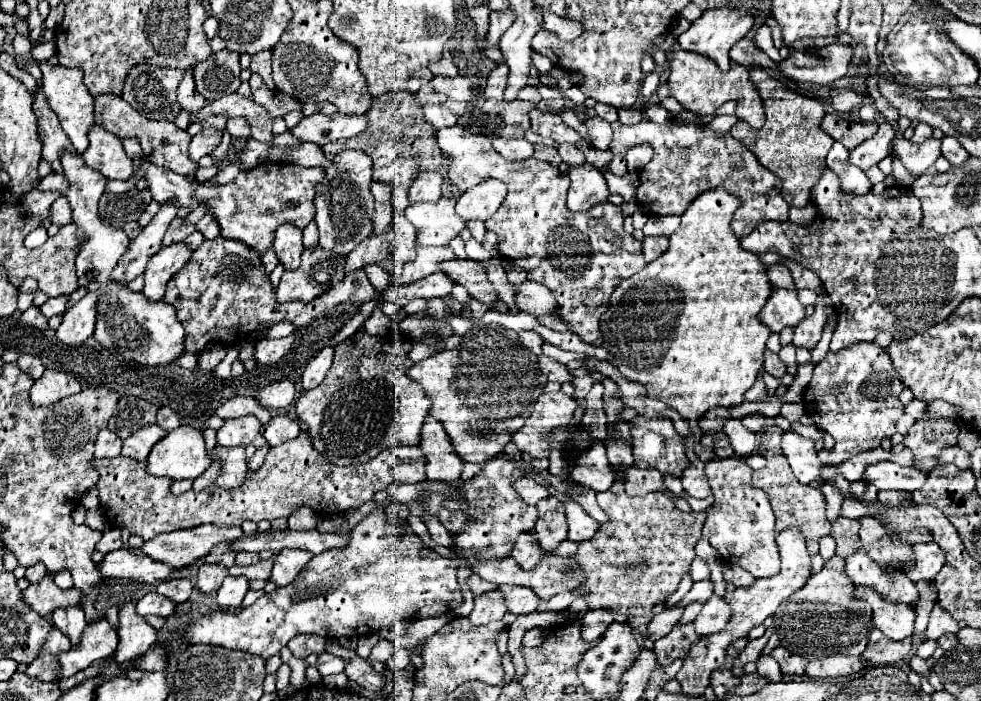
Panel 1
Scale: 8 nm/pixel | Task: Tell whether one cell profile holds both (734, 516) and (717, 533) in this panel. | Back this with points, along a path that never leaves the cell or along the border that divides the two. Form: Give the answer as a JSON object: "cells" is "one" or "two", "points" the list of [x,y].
{"cells":"one","points":[[725,524]]}

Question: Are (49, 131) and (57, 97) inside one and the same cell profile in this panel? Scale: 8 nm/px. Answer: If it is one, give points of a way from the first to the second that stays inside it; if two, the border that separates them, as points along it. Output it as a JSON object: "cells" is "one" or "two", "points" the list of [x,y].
{"cells":"two","points":[[40,84],[50,107],[58,114],[62,129],[72,142],[72,150]]}

